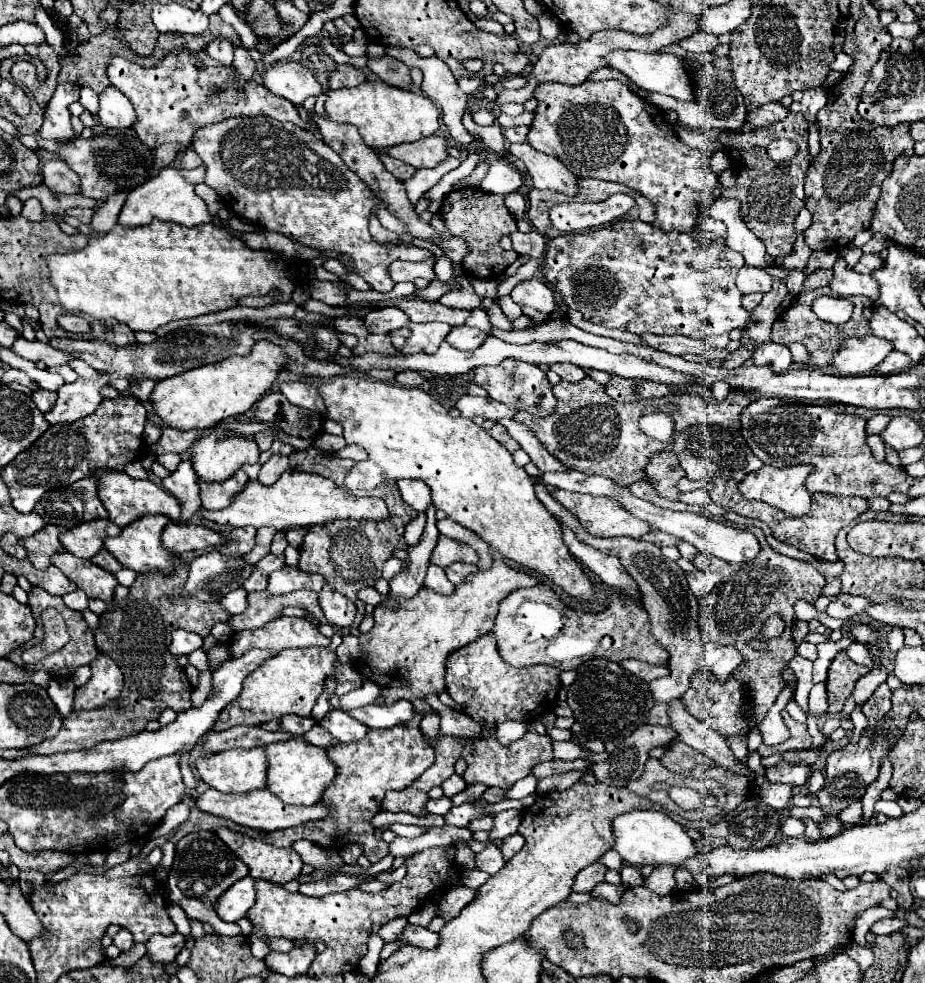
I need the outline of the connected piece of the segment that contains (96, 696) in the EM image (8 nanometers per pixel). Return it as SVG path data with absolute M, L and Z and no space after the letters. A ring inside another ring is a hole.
M99 654L91 662L91 672L89 682L75 692L75 710L95 710L117 700L121 692L123 674L107 654Z

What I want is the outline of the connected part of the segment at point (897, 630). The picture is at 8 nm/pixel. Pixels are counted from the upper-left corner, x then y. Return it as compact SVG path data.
M894 626L887 634L887 644L889 649L896 653L904 645L903 628Z

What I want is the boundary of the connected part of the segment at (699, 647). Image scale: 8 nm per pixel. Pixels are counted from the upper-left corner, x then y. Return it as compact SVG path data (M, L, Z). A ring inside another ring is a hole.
M537 482L535 484L535 496L541 500L541 504L559 520L563 522L563 526L567 526L575 532L575 536L586 544L599 548L601 552L613 554L621 560L621 564L625 566L625 570L633 576L633 580L639 584L639 590L643 590L643 606L649 612L651 618L651 626L653 626L653 636L655 640L669 650L671 658L669 658L669 678L659 678L653 680L649 684L649 690L655 698L655 702L669 702L673 698L681 698L685 694L685 690L689 688L689 678L691 674L699 668L699 660L703 656L703 638L697 626L697 618L699 618L699 600L695 598L695 594L691 594L687 580L685 580L685 572L669 558L665 558L661 554L659 548L655 548L649 542L641 542L641 540L633 540L633 538L593 538L585 528L580 524L579 520L567 512L559 502L555 502L551 498L551 494L547 492L545 484Z

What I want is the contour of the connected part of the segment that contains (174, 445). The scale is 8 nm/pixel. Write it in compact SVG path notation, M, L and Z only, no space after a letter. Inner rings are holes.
M163 428L161 438L151 446L151 449L156 456L170 452L183 454L185 450L191 448L191 444L201 434L207 434L207 430L187 430L187 432L181 432L181 430L175 430L175 428Z

